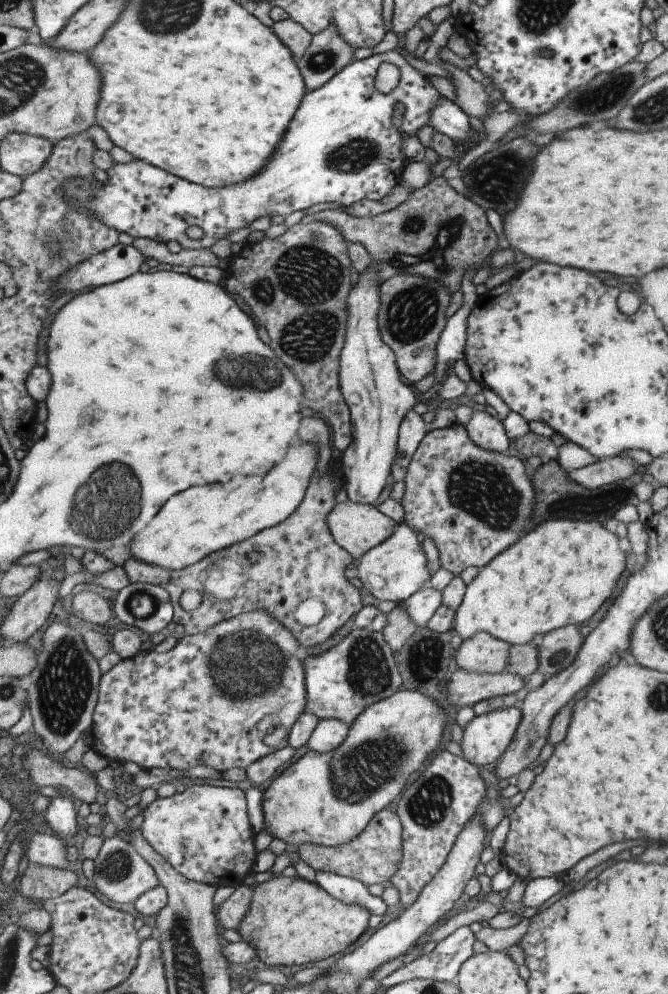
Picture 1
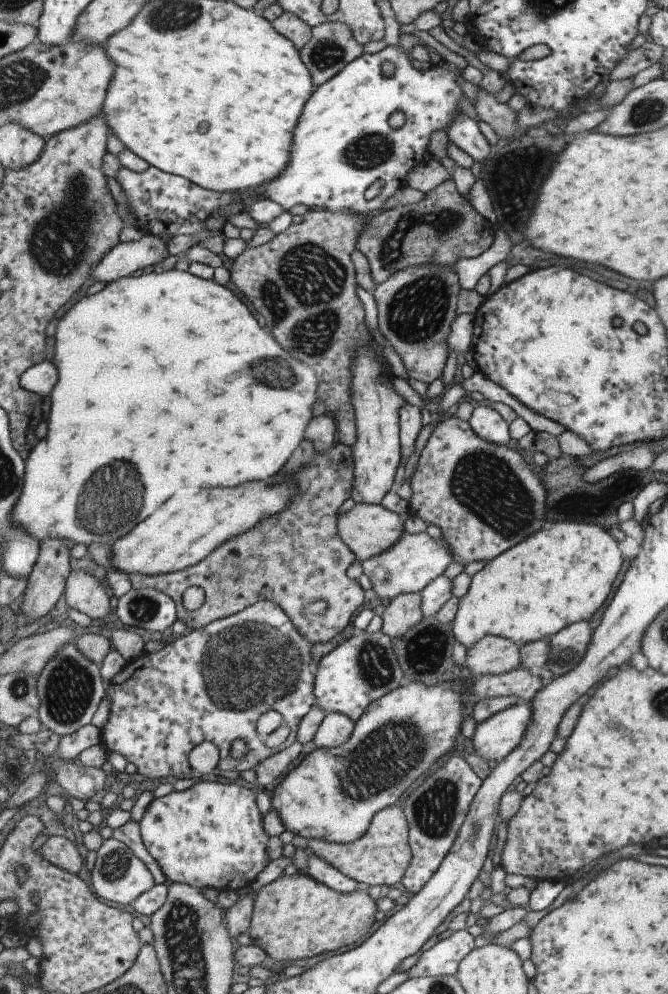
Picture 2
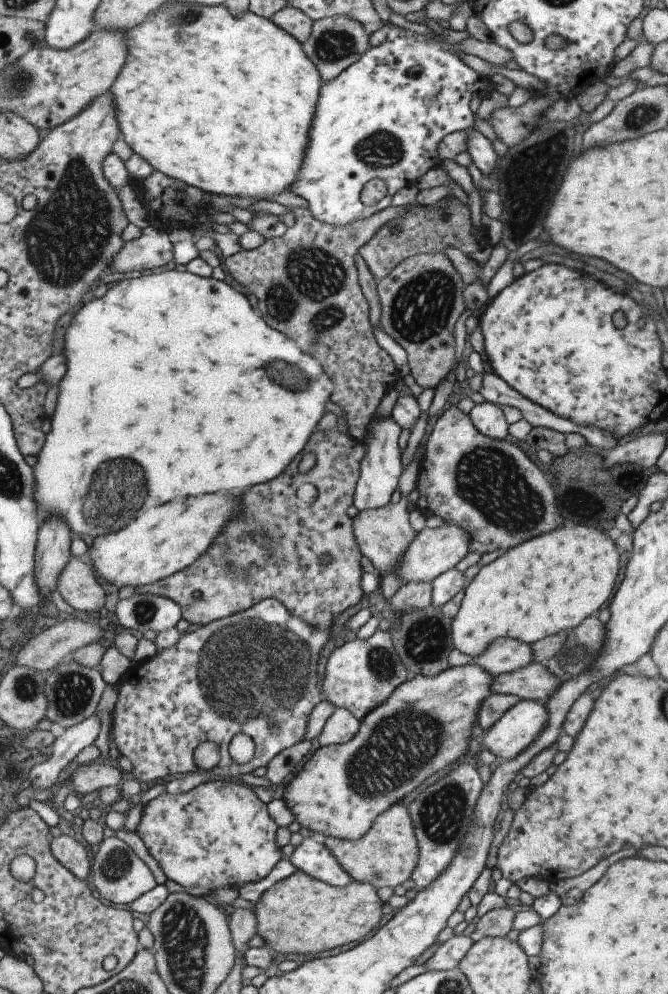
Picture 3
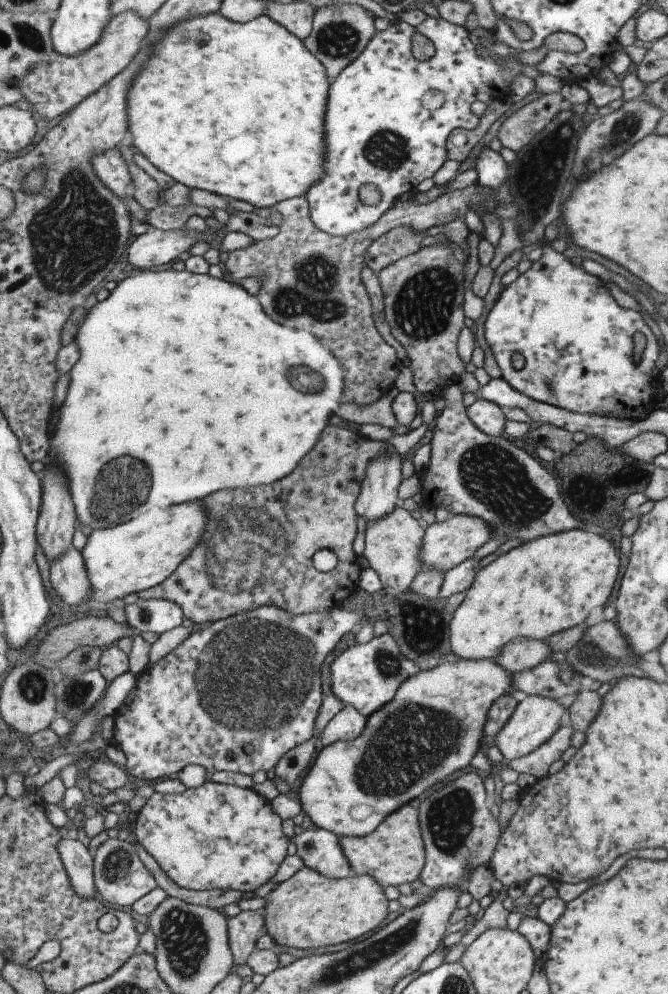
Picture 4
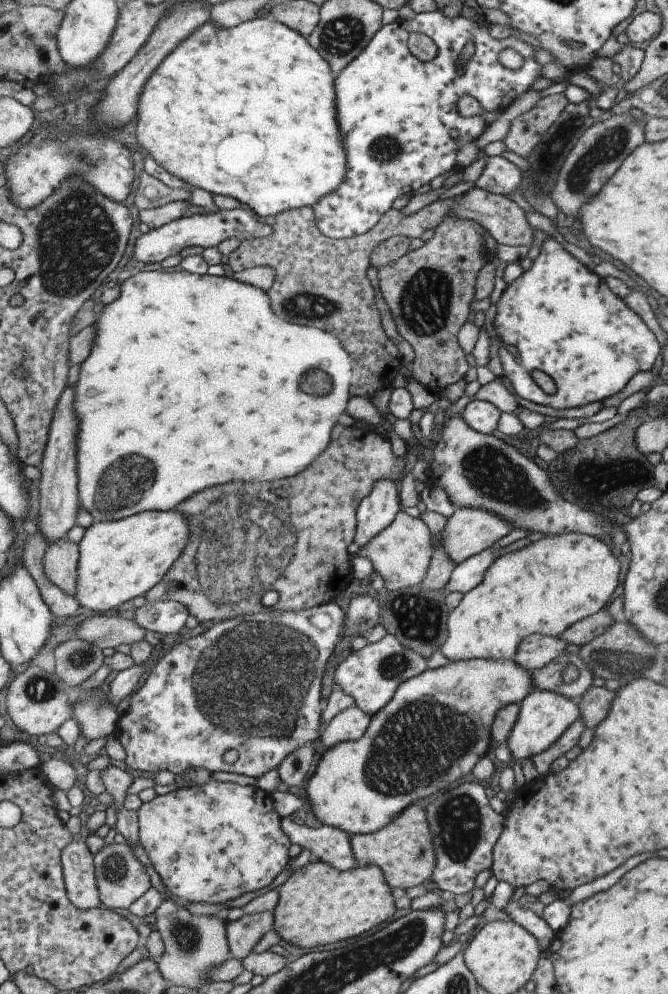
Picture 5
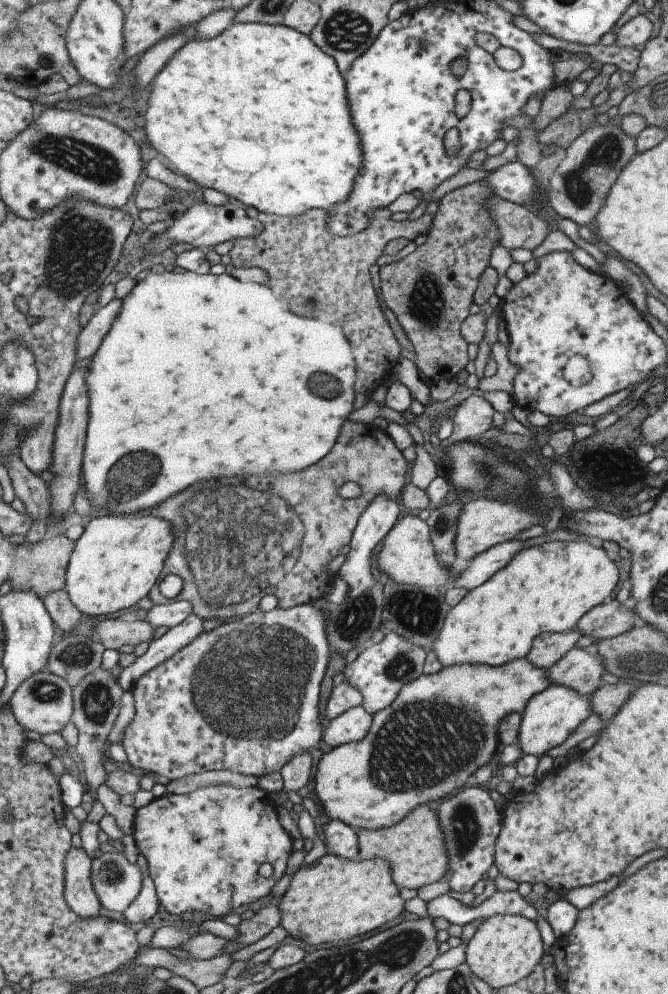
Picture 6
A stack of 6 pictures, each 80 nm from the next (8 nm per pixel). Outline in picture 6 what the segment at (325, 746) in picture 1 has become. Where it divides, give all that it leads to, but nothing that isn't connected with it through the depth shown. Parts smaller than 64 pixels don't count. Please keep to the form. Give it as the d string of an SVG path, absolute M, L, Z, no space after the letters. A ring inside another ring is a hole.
M361 705L351 707L332 718L322 730L322 739L329 748L351 741L361 740L369 730L372 715Z

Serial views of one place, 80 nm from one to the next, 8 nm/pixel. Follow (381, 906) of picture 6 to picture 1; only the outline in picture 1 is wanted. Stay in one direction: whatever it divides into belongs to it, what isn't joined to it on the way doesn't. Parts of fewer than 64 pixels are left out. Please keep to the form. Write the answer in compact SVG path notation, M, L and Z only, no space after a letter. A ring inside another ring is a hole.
M279 875L261 882L252 888L251 904L245 918L239 922L236 932L243 943L253 946L256 958L272 968L272 966L291 966L317 962L322 958L343 952L351 946L368 928L369 912L359 904L343 904L331 898L323 888L313 882L301 878L286 878Z

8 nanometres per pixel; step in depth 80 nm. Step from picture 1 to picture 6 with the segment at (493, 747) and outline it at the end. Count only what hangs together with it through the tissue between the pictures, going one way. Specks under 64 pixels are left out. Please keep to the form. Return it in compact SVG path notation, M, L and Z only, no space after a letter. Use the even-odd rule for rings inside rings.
M550 685L540 693L533 695L520 712L520 723L514 744L519 746L522 755L532 754L540 759L546 752L555 746L559 746L572 730L575 730L582 720L591 712L589 697L581 697L562 686Z

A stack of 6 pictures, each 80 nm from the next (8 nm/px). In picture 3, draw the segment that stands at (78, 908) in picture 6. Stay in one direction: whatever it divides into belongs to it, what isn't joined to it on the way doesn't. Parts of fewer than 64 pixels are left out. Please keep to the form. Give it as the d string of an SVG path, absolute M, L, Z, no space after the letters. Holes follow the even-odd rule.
M59 835L52 838L49 843L49 850L59 864L62 864L79 880L85 881L90 865L90 853L86 852L85 848L73 837Z

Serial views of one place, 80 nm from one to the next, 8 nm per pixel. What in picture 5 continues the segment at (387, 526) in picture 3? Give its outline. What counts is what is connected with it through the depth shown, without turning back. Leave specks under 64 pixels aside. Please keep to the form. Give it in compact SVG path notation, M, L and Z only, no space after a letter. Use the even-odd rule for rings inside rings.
M403 509L397 511L394 519L366 544L354 555L348 553L346 558L350 561L353 557L366 557L371 562L374 572L383 579L384 587L388 591L417 585L430 561L430 532L427 525L420 517L409 517Z

